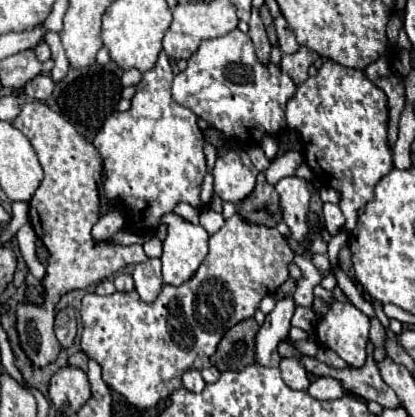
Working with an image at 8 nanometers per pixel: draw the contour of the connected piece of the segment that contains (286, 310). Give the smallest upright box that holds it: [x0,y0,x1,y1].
[256,297,296,367]

